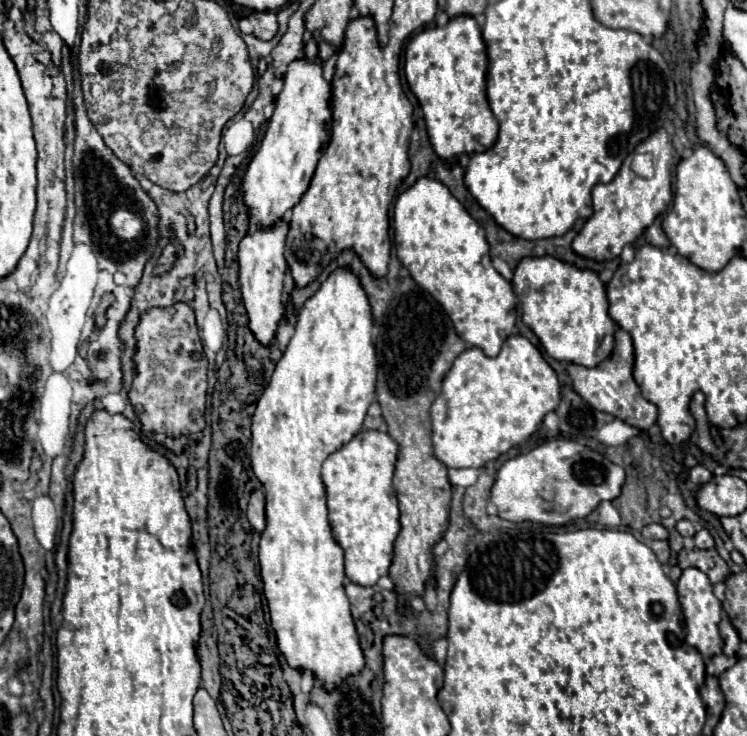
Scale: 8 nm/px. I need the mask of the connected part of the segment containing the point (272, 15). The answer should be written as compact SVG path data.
M254 12L248 16L250 24L254 26L254 36L260 40L272 40L278 32L278 22L276 22L276 12Z

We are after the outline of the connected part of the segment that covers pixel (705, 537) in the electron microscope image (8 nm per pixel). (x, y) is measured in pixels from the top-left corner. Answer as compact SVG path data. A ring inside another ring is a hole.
M702 528L694 536L694 544L696 544L696 548L714 548L714 538L706 528Z

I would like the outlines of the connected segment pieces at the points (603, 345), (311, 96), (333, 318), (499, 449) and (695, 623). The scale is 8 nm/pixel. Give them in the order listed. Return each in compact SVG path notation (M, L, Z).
M526 256L524 260L520 260L516 264L514 276L510 282L512 282L514 292L520 298L522 322L538 336L540 344L554 360L574 362L574 364L582 364L582 366L592 368L592 366L600 364L612 352L616 324L608 314L606 290L604 290L604 284L596 272L576 268L574 264L558 260L554 256Z
M300 58L300 60L294 60L292 64L288 64L288 70L284 74L284 88L274 102L274 114L268 122L264 140L244 174L244 202L260 226L272 226L276 220L280 220L284 216L286 210L290 210L298 204L298 200L310 186L312 174L314 174L316 164L322 154L322 146L328 142L328 136L330 136L328 126L332 124L332 106L330 106L332 86L322 76L322 64L324 62L320 58L314 58L314 60Z
M348 268L334 270L320 290L298 312L296 332L276 364L268 388L254 412L252 470L266 490L266 530L260 538L260 576L268 600L276 646L296 670L310 670L332 692L344 676L364 668L364 656L344 592L344 550L332 536L322 484L322 462L350 442L362 428L366 410L376 396L376 352L372 346L372 314L366 292Z
M510 336L500 354L488 358L480 348L464 350L446 372L442 380L442 392L432 404L432 442L434 456L448 468L482 468L490 460L508 452L512 446L528 440L544 416L556 410L560 402L560 382L552 366L544 360L540 350L524 336Z
M686 568L686 570L682 570L680 580L676 582L676 590L678 590L682 614L686 614L684 616L684 620L686 620L686 642L690 646L694 646L704 658L712 658L712 656L720 654L722 652L722 638L718 632L718 624L722 620L722 604L714 596L708 576L698 568Z

